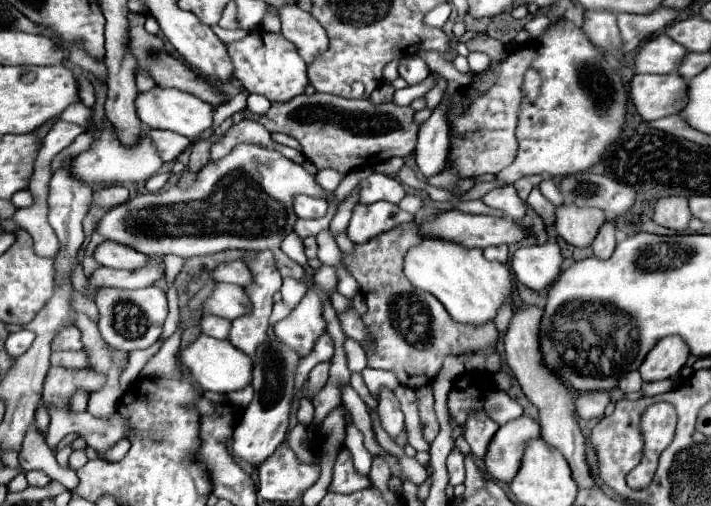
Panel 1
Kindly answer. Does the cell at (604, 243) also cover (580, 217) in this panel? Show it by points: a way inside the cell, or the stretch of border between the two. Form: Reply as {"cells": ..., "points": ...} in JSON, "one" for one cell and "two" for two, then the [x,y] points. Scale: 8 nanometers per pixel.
{"cells":"two","points":[[590,247],[590,245],[593,243],[593,240],[597,237],[599,230],[605,225],[605,222],[609,218]]}

